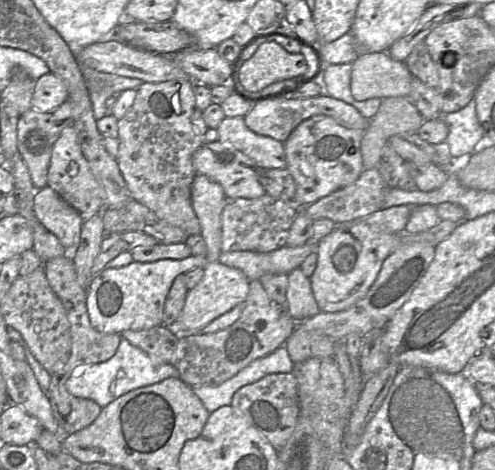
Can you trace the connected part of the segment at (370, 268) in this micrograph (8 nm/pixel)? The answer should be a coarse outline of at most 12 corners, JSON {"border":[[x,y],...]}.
{"border":[[358,219],[318,242],[310,278],[320,311],[346,310],[385,259],[436,247],[458,224],[388,233]]}

